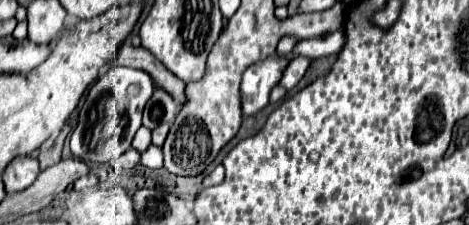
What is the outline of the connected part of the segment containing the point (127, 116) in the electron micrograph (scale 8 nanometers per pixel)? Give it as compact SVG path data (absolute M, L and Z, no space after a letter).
M113 67L95 81L89 89L85 105L79 111L79 123L71 133L71 153L87 163L107 163L123 155L133 141L135 131L141 127L141 111L155 85L149 73L133 67Z

